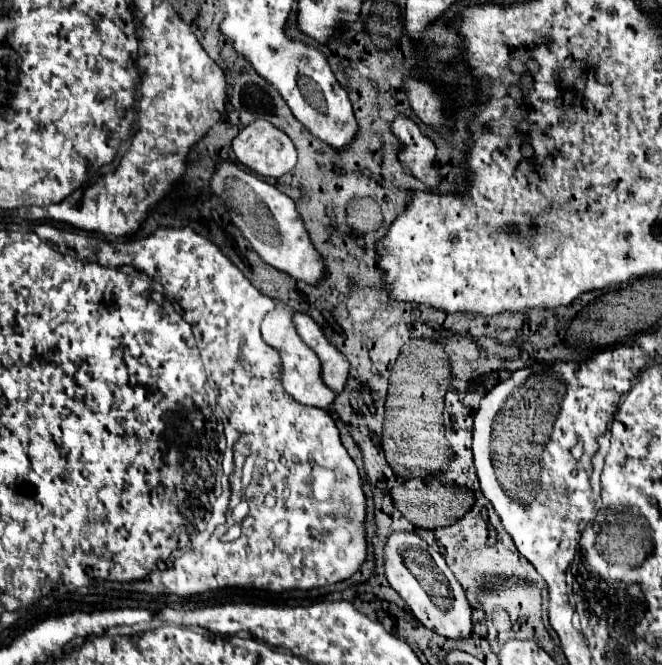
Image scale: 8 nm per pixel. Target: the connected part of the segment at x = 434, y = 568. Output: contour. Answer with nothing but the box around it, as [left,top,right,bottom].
[384,532,472,638]

